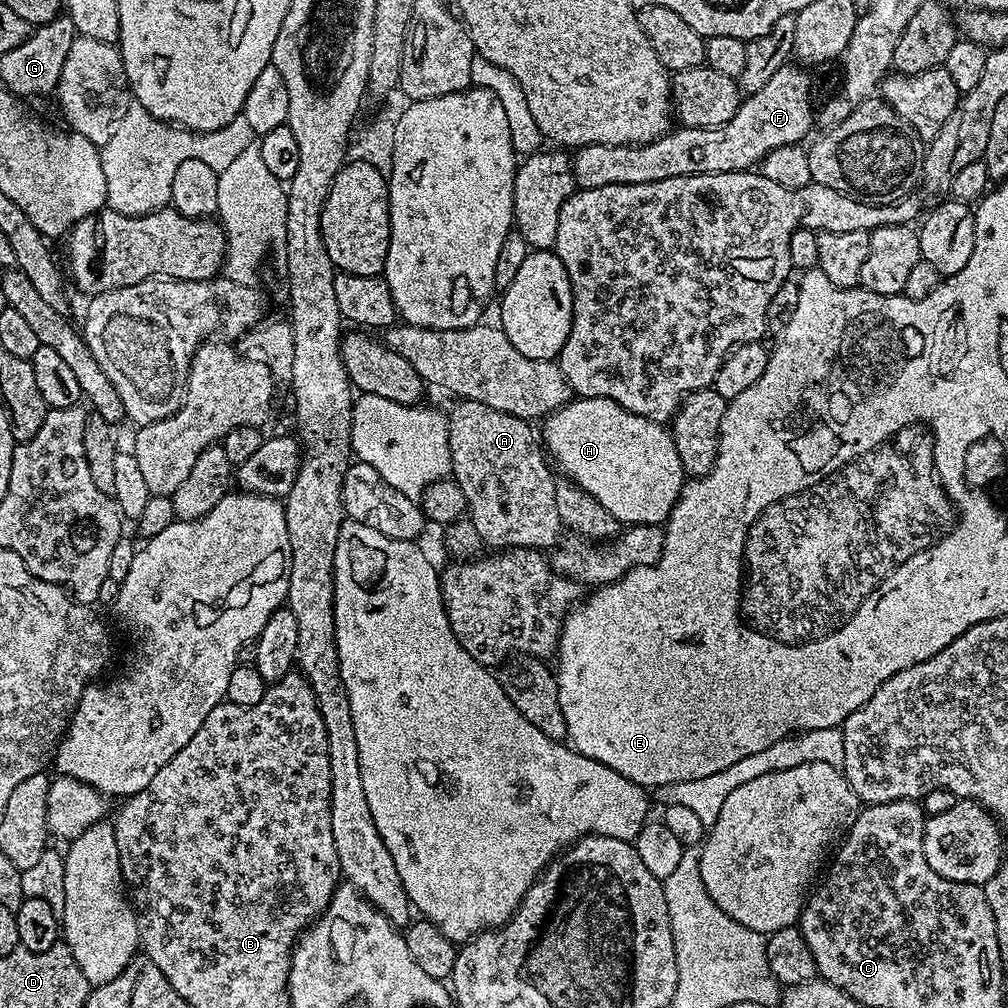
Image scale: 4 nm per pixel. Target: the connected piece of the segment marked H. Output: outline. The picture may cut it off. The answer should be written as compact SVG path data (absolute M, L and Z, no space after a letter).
M610 398L573 399L543 424L543 447L564 471L561 473L589 492L621 525L663 525L667 521L686 477L665 425L642 418Z

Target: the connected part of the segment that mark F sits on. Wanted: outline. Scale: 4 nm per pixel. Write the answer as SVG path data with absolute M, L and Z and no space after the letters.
M796 62L783 64L774 78L762 86L762 90L741 99L738 114L734 114L730 122L717 128L676 126L649 144L591 144L575 149L571 161L577 189L662 182L662 178L755 169L764 156L770 154L770 150L809 139L808 131L812 128L812 80L803 70Z

